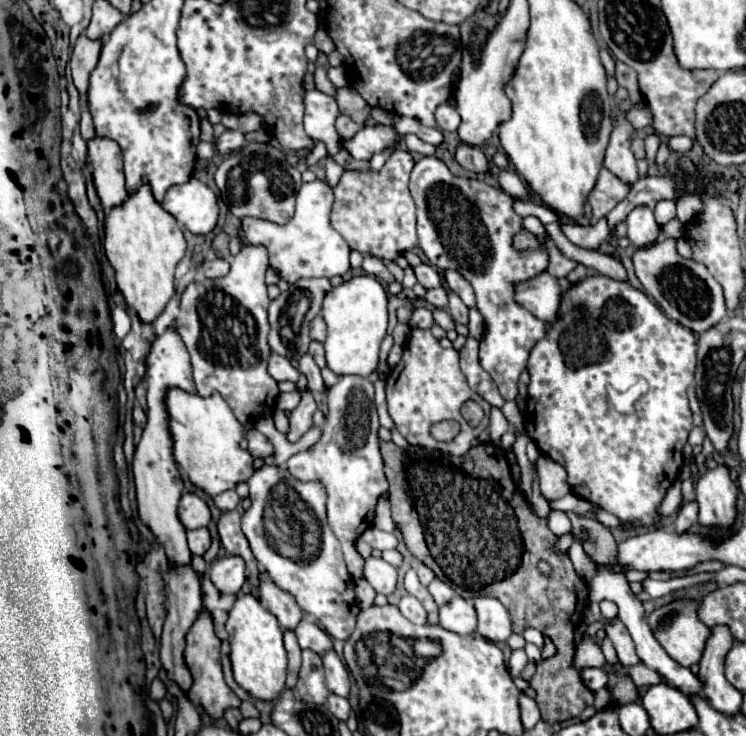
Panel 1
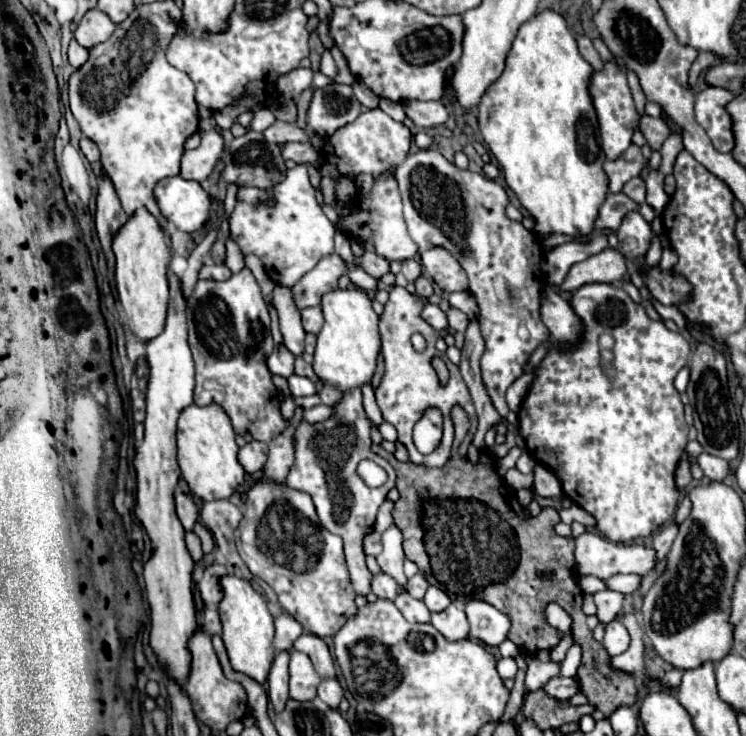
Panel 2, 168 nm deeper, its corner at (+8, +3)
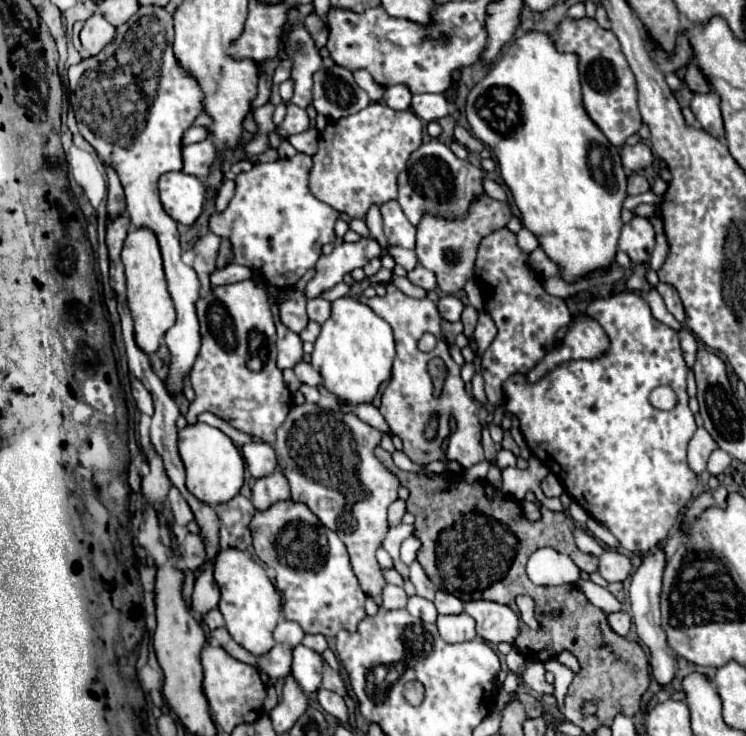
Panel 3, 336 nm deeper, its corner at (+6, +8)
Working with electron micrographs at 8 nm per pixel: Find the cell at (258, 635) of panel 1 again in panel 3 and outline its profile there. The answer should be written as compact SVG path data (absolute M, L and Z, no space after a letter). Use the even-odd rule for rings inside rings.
M225 548L215 560L215 582L221 590L219 610L231 638L253 656L267 654L275 644L273 630L281 618L281 598L267 572L247 552Z

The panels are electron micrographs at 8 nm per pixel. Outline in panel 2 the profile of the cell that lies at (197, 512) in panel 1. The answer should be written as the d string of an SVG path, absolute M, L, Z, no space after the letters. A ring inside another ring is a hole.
M177 489L175 491L175 507L177 507L179 521L183 523L183 529L191 531L195 521L197 521L197 517L199 517L199 511L197 511L197 505L195 505L193 497L189 497L181 489Z

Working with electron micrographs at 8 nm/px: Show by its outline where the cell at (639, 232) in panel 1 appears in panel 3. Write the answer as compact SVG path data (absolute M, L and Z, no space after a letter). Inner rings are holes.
M633 216L633 220L621 230L619 248L631 258L633 264L647 262L655 248L655 234L651 222L647 218Z

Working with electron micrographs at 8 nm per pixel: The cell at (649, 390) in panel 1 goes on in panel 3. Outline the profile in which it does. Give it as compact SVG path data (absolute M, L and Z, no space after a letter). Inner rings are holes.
M613 292L609 296L591 296L589 298L589 304L587 304L587 314L591 318L595 318L601 328L605 330L605 334L609 336L609 348L599 356L599 358L593 358L593 360L573 360L573 362L563 362L559 366L555 366L549 374L545 374L539 382L535 384L529 384L525 380L525 376L511 376L505 386L503 386L503 392L505 392L505 408L513 414L517 414L519 422L521 422L521 432L525 436L525 442L531 450L531 454L549 470L553 472L561 484L565 486L565 490L573 496L573 500L591 516L595 518L597 522L601 522L603 526L609 528L609 532L619 540L619 544L627 550L627 552L649 552L653 548L659 546L661 540L665 540L669 536L669 532L677 526L679 522L679 516L685 508L685 504L689 502L695 486L697 486L697 476L689 470L687 466L687 442L691 440L693 432L697 430L695 426L695 418L687 406L689 402L689 396L687 396L687 390L685 390L685 376L689 372L689 368L685 366L685 360L683 360L683 350L679 346L679 338L677 338L677 332L671 330L669 326L665 326L663 322L659 322L657 318L653 318L647 302L635 294L635 292ZM661 384L667 384L675 390L675 394L679 396L679 404L669 410L669 412L663 412L663 410L657 410L651 406L649 402L649 394L653 388L661 386Z

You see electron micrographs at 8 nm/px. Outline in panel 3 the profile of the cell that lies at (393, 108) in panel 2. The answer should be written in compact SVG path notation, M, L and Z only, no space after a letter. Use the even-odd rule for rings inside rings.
M393 86L393 88L385 88L385 96L383 102L393 108L393 110L409 110L409 100L411 100L411 92L405 86Z

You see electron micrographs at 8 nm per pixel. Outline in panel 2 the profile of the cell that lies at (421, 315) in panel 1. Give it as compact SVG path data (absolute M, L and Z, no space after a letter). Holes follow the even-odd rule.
M427 303L425 309L423 309L423 319L425 319L431 327L435 327L437 331L441 331L441 329L447 327L447 315L445 315L445 311L443 311L439 305Z

